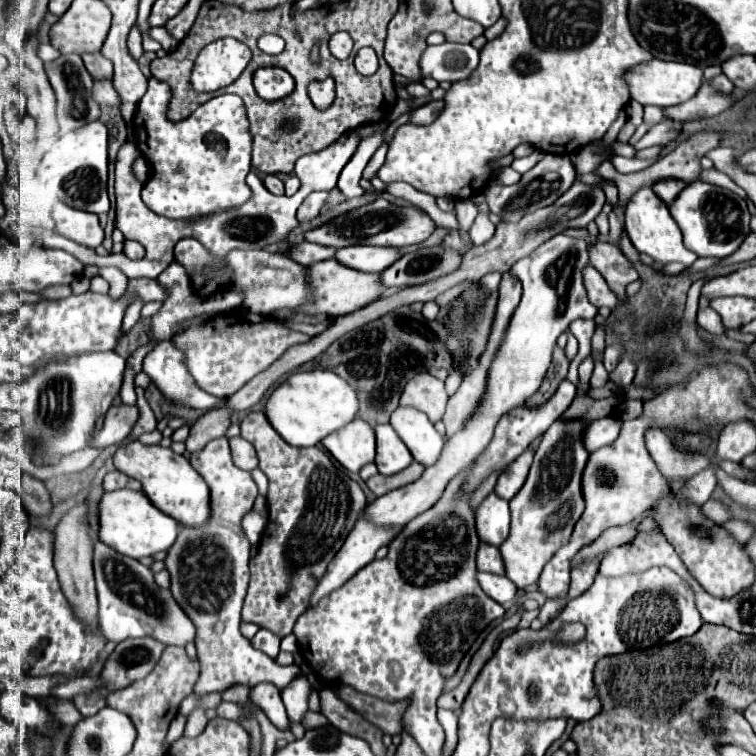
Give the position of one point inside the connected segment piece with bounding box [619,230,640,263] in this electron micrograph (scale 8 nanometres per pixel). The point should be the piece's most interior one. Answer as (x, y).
(630, 252)

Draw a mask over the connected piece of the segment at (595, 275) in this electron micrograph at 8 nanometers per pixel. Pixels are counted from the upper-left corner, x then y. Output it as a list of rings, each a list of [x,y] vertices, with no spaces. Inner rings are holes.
[[[585,265],[585,267],[583,267],[583,285],[585,285],[585,289],[587,289],[589,301],[591,301],[595,307],[615,309],[615,305],[617,305],[615,293],[613,293],[613,291],[609,289],[609,285],[603,281],[601,273],[593,269],[593,265]]]

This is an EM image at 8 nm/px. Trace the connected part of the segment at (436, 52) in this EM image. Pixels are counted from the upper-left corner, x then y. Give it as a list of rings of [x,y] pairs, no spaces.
[[[441,43],[427,47],[421,55],[421,77],[433,77],[435,81],[463,81],[479,63],[479,51],[471,45]]]

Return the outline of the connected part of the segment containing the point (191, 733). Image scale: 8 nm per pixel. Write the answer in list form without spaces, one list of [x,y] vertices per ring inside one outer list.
[[[197,707],[189,719],[187,719],[187,727],[185,727],[185,737],[197,737],[207,725],[207,715],[205,715],[205,709]]]

